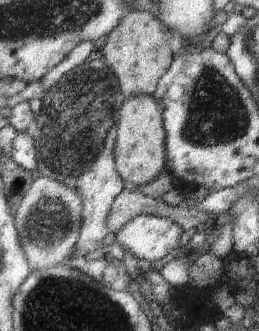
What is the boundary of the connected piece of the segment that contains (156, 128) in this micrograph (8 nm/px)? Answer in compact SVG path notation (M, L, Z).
M144 93L129 96L121 107L115 160L118 171L129 186L148 185L165 170L166 128L163 114L154 96Z

